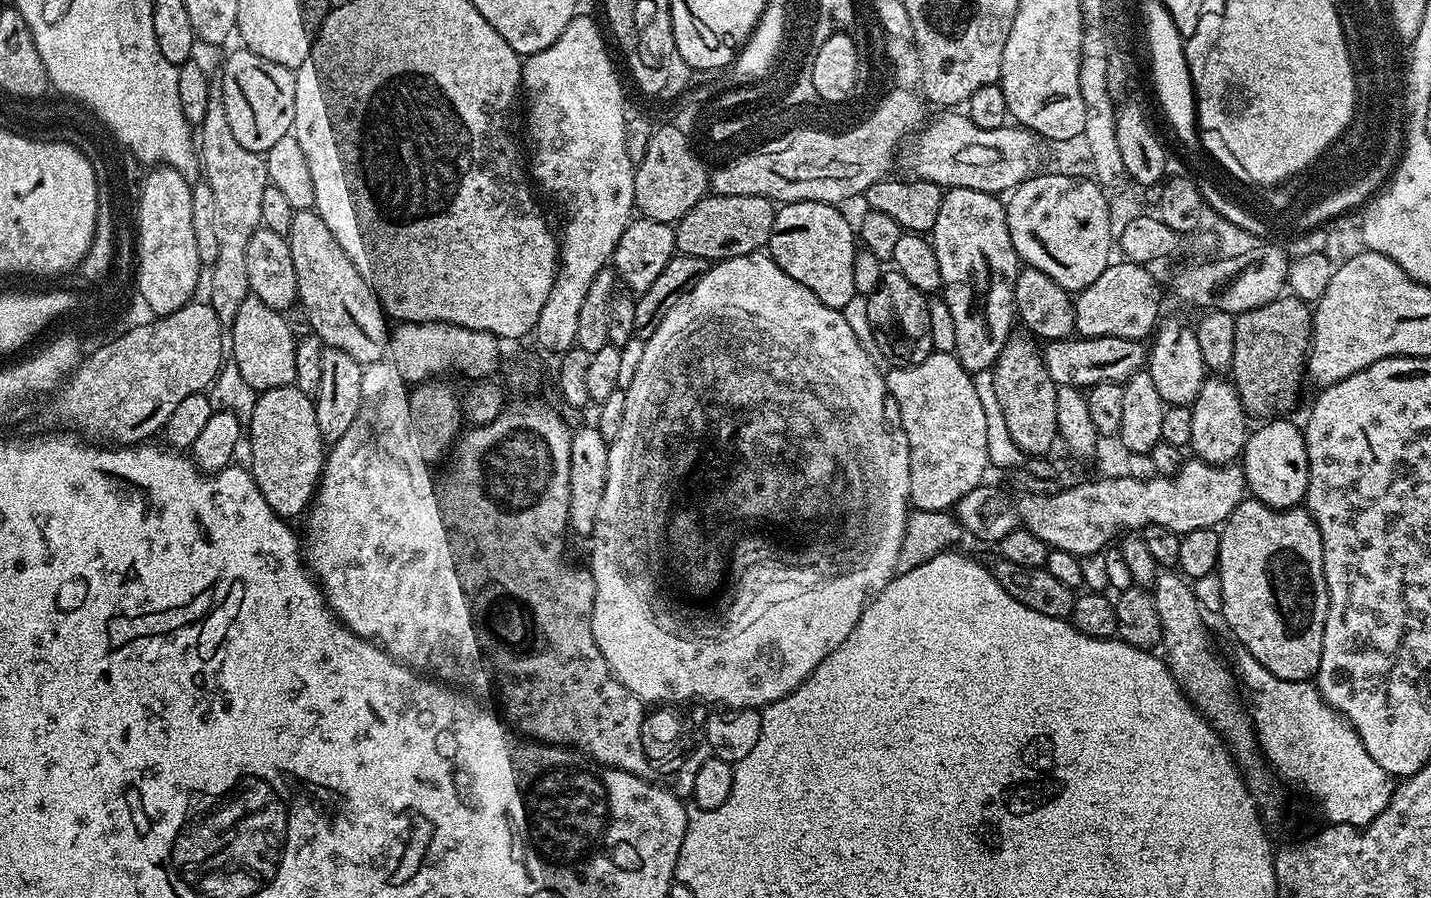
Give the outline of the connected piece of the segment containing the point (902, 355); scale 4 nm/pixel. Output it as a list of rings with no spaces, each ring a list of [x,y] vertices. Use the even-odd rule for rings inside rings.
[[[895,270],[885,271],[880,285],[869,294],[868,317],[870,330],[874,330],[874,342],[878,342],[878,353],[892,356],[891,363],[897,368],[922,363],[934,351],[930,338],[929,297],[918,286]]]

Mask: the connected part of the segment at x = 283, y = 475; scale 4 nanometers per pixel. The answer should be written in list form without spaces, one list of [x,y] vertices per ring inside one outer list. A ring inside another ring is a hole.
[[[291,384],[259,393],[254,414],[246,422],[246,448],[247,444],[252,451],[252,477],[270,510],[285,518],[303,513],[313,503],[326,463],[313,397]]]

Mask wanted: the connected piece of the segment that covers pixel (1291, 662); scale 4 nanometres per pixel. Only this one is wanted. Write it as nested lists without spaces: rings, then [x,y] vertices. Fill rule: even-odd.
[[[1245,498],[1240,501],[1234,511],[1224,521],[1219,529],[1220,533],[1220,563],[1218,573],[1222,582],[1222,618],[1228,623],[1228,628],[1240,639],[1239,647],[1245,652],[1249,652],[1253,658],[1270,674],[1274,674],[1283,680],[1312,680],[1316,672],[1320,669],[1320,659],[1322,658],[1322,638],[1324,637],[1324,627],[1328,617],[1328,583],[1324,573],[1324,551],[1322,550],[1322,538],[1318,526],[1314,522],[1312,513],[1307,507],[1297,506],[1295,508],[1271,508],[1255,498]]]

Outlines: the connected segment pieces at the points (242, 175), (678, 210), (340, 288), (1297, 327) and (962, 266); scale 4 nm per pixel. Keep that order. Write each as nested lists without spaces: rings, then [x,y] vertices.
[[[213,86],[210,90],[210,106],[206,106],[206,118],[198,125],[198,160],[202,165],[203,179],[214,190],[214,203],[218,206],[218,258],[210,266],[212,272],[212,309],[218,314],[221,322],[230,322],[238,314],[238,306],[250,295],[246,276],[246,246],[251,235],[261,227],[262,218],[262,190],[270,187],[266,162],[261,153],[246,150],[240,145],[238,138],[230,130],[230,121],[226,118],[222,92],[219,87]]]
[[[655,129],[646,156],[637,165],[634,184],[635,209],[647,220],[673,225],[699,201],[696,192],[696,160],[690,156],[676,130]]]
[[[314,210],[293,211],[286,237],[297,275],[298,304],[309,315],[314,335],[327,347],[346,350],[361,366],[384,360],[388,351],[389,317],[366,278],[358,274],[358,266],[346,258],[346,250],[338,246],[338,238],[330,234],[326,222]]]
[[[1282,294],[1264,306],[1236,316],[1230,379],[1236,385],[1238,398],[1249,417],[1276,418],[1288,414],[1295,406],[1296,399],[1300,396],[1300,379],[1303,381],[1306,376],[1306,353],[1312,343],[1312,313],[1313,309],[1296,295]]]
[[[947,189],[941,195],[930,239],[938,254],[938,270],[942,270],[942,298],[946,306],[950,306],[950,314],[954,318],[954,355],[967,372],[987,372],[1002,354],[1002,346],[1006,346],[1008,337],[1013,335],[1012,320],[1014,324],[1017,319],[1014,286],[1022,261],[1016,255],[1010,238],[1005,201],[999,195],[982,190]]]

